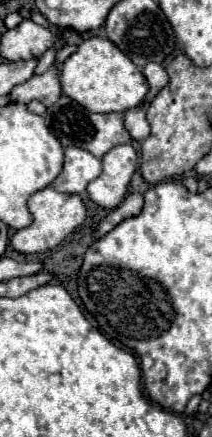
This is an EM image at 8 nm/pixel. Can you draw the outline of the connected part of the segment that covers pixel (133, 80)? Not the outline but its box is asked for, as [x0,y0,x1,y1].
[60,36,148,114]

